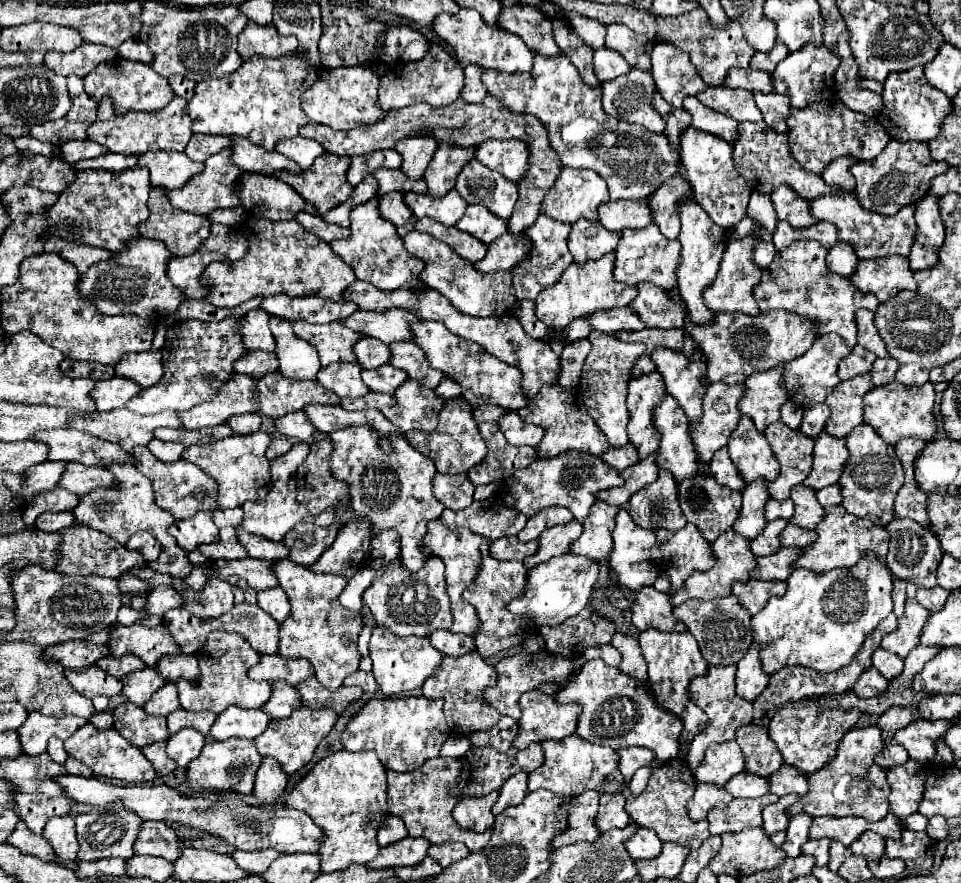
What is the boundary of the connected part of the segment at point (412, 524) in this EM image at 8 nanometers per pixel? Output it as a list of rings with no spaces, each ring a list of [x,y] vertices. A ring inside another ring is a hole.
[[[369,424],[349,426],[339,432],[331,432],[329,440],[333,442],[331,452],[331,472],[333,478],[349,484],[353,510],[359,518],[369,520],[377,532],[383,530],[397,530],[401,536],[401,556],[403,566],[413,570],[421,568],[429,556],[421,552],[421,540],[427,532],[429,520],[441,516],[445,506],[433,496],[431,480],[435,476],[435,464],[417,452],[409,442],[399,434],[391,432],[385,438],[391,444],[391,452],[383,452],[377,440],[383,436],[377,434],[375,428]]]

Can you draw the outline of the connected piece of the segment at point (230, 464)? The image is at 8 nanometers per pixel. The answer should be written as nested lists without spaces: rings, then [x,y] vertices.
[[[253,432],[249,436],[231,436],[223,440],[213,440],[209,444],[195,444],[185,448],[181,460],[187,460],[199,466],[207,476],[217,482],[217,506],[237,508],[243,506],[247,500],[263,500],[271,488],[271,474],[269,474],[269,460],[265,458],[265,450],[271,442],[267,432]]]

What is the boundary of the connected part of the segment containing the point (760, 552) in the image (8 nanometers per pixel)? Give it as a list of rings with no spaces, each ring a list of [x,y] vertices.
[[[787,520],[767,522],[763,532],[755,540],[751,540],[751,552],[755,556],[769,556],[769,552],[777,550],[779,548],[779,534],[785,526],[787,526]]]

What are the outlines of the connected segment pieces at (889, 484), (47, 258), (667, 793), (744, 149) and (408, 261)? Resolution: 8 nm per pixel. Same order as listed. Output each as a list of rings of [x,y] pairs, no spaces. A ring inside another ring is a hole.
[[[859,424],[845,436],[847,450],[849,450],[849,460],[847,466],[839,478],[839,488],[843,494],[841,506],[855,516],[869,518],[877,526],[885,526],[893,516],[893,502],[897,498],[899,488],[903,486],[903,468],[901,462],[895,456],[895,450],[891,444],[883,442],[873,428],[867,424]]]
[[[43,252],[21,262],[21,276],[15,284],[5,286],[5,296],[1,304],[3,328],[7,334],[17,334],[19,330],[33,330],[49,346],[63,352],[69,360],[99,362],[115,366],[127,352],[143,352],[151,348],[155,324],[133,314],[103,316],[99,314],[77,290],[79,272],[73,264],[65,264],[61,256]]]
[[[673,758],[673,760],[663,762],[657,768],[653,768],[649,782],[639,796],[631,796],[631,794],[627,796],[625,810],[637,826],[655,830],[663,842],[677,842],[681,846],[697,850],[703,844],[703,840],[709,838],[711,834],[709,834],[707,820],[693,822],[693,820],[689,820],[689,816],[685,812],[685,804],[693,796],[695,788],[697,788],[697,782],[693,780],[693,774],[691,774],[689,766],[685,764],[685,760]]]
[[[739,122],[739,138],[733,144],[733,160],[737,172],[747,180],[751,190],[757,192],[773,192],[779,184],[791,186],[801,198],[815,200],[825,194],[831,194],[833,188],[829,188],[821,176],[807,174],[791,156],[787,146],[787,134],[773,132],[765,122]]]
[[[371,198],[365,204],[359,204],[351,210],[351,236],[347,240],[333,240],[329,242],[333,254],[341,256],[355,272],[357,278],[373,282],[373,286],[381,290],[397,290],[411,278],[419,278],[421,274],[421,260],[409,256],[403,248],[403,240],[397,236],[397,228],[387,224],[377,212],[377,198]]]

